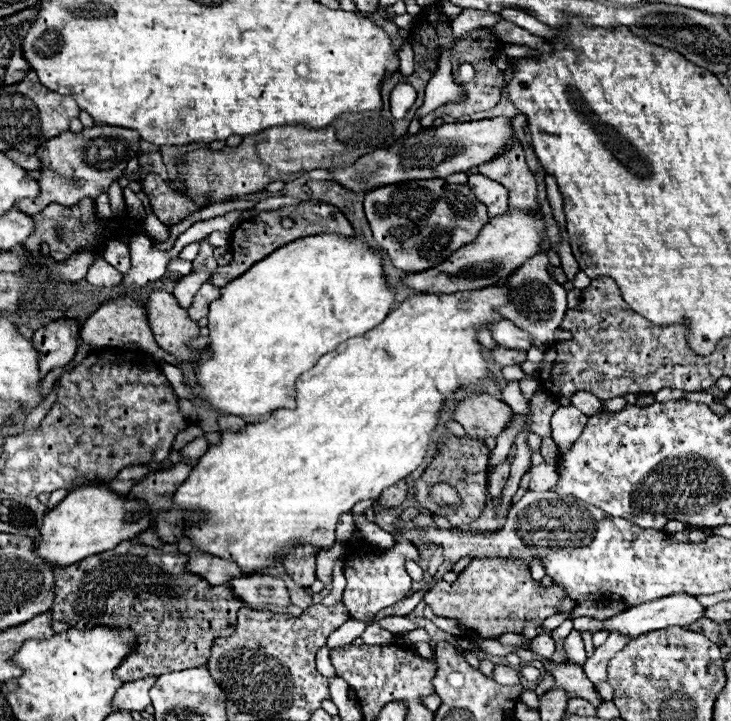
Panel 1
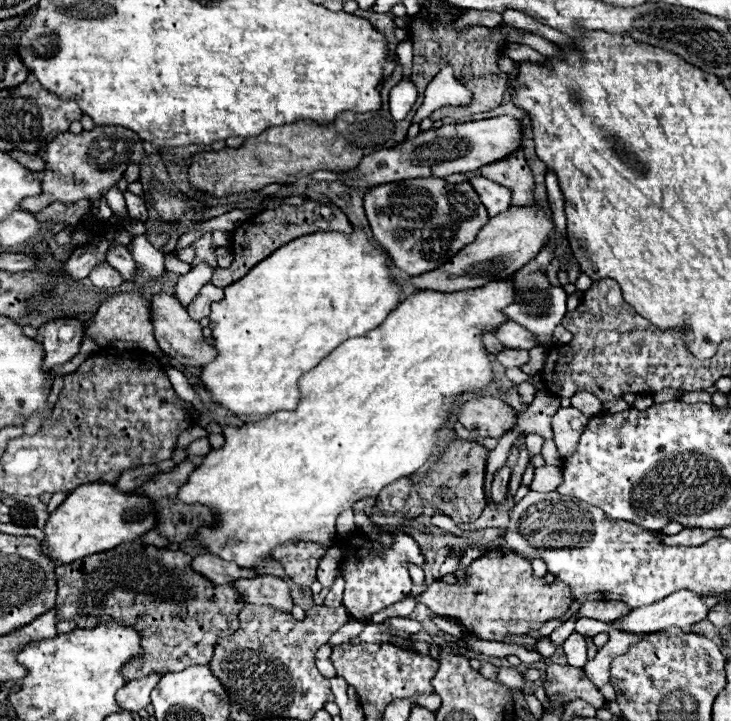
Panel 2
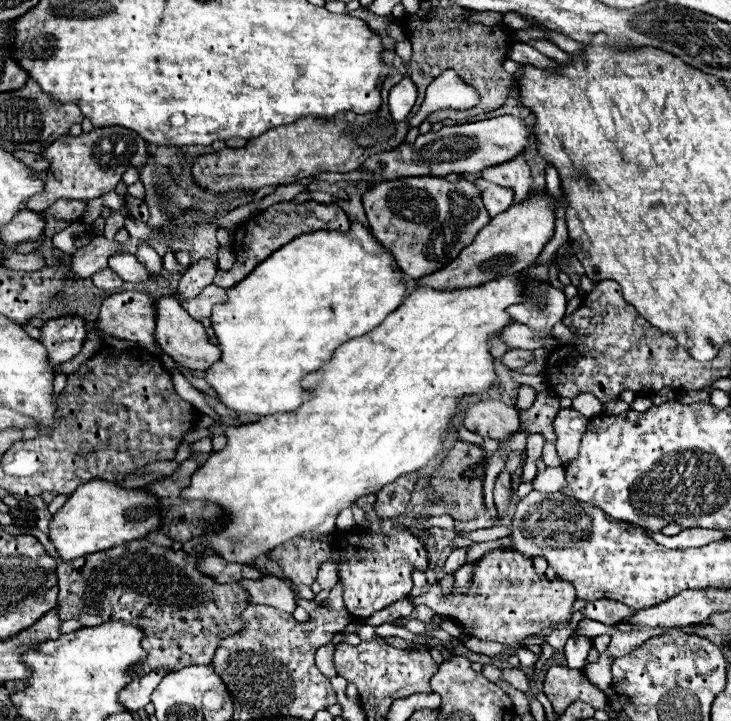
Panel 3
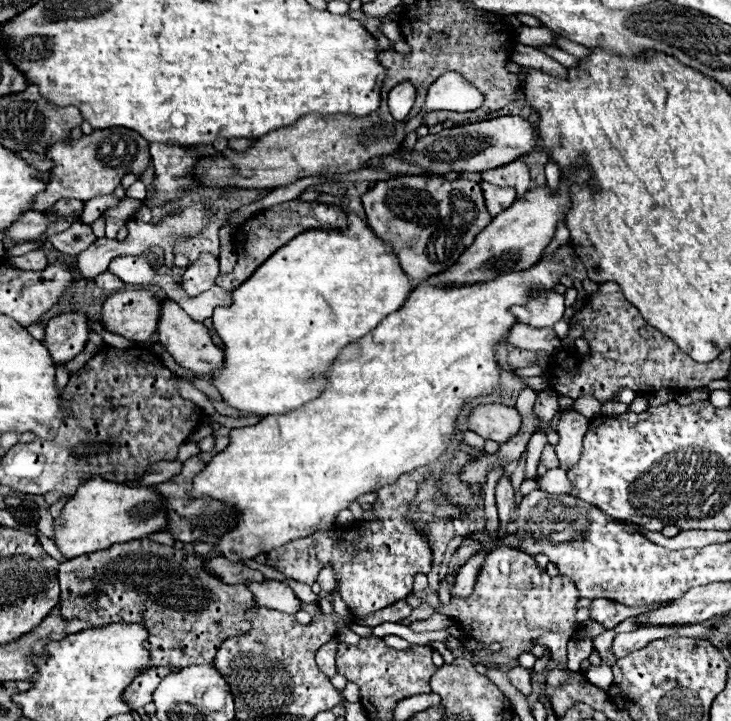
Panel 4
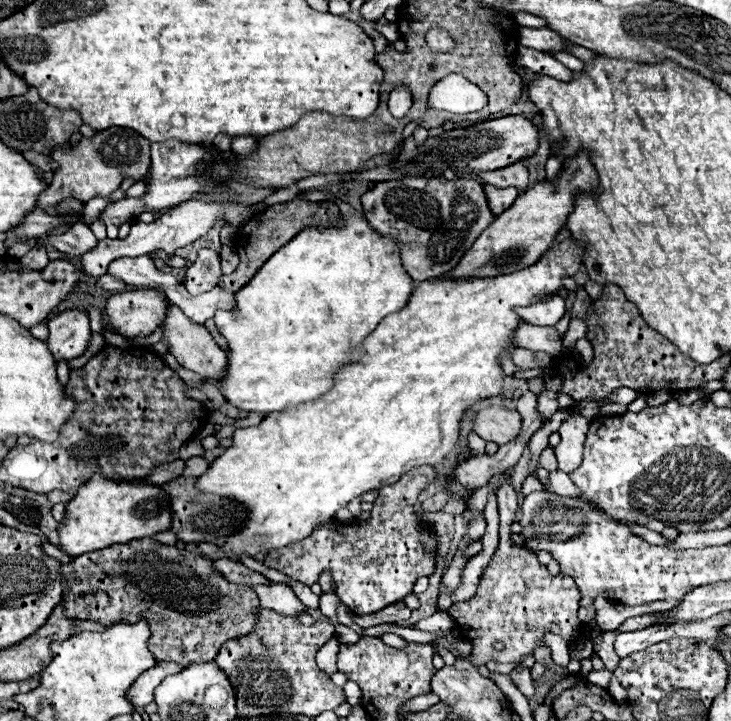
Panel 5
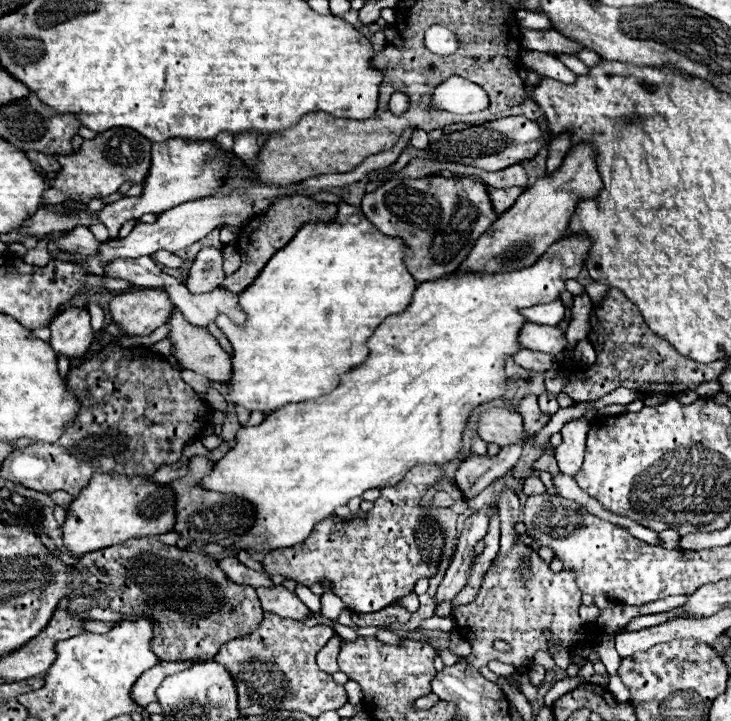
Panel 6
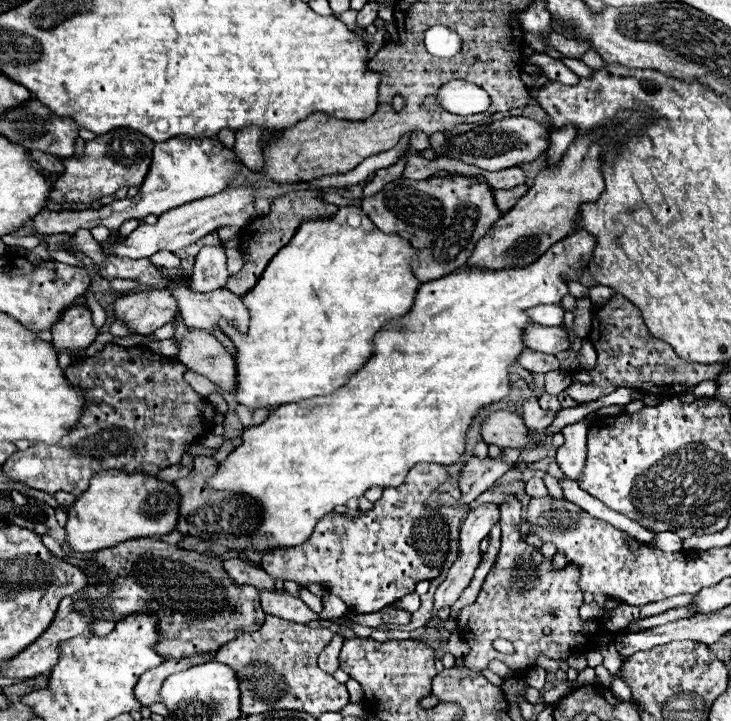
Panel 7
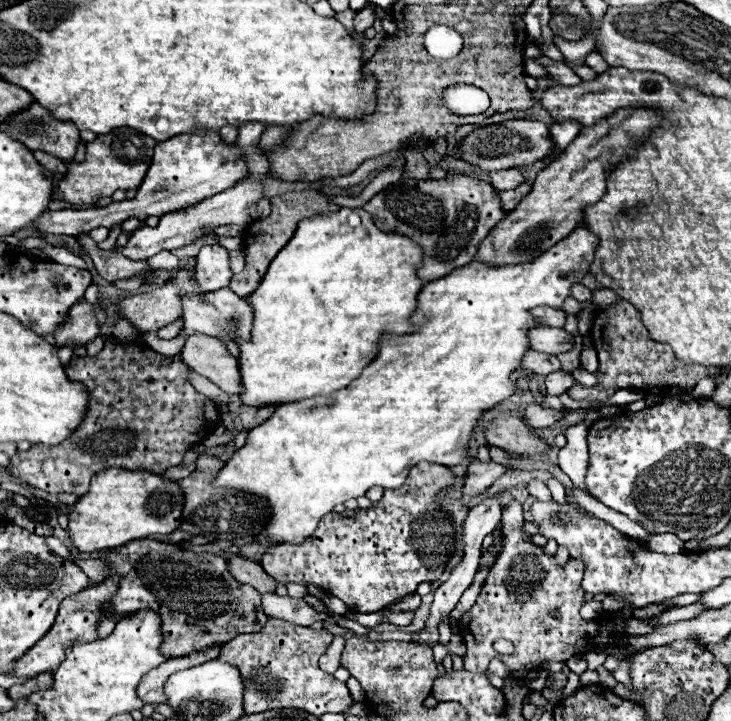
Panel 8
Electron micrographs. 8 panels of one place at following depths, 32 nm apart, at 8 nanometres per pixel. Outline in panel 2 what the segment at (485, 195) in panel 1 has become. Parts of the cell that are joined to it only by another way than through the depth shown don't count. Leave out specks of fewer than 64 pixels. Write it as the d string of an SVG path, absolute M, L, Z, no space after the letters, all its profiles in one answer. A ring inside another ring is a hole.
M476 176L470 180L470 184L476 188L482 204L488 208L490 216L498 216L500 212L506 212L512 202L512 192L500 184L492 184L490 180Z

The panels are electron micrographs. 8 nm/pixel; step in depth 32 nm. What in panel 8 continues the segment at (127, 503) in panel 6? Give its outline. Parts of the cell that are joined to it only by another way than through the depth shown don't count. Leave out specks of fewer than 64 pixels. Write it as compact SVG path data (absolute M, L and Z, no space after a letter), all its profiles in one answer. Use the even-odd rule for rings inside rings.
M108 468L104 472L98 472L92 482L88 494L84 494L70 512L70 540L76 544L80 552L100 552L118 548L130 540L148 538L152 534L172 534L180 526L184 508L184 492L176 480L168 480L160 474L152 474L148 470L120 470L120 468Z

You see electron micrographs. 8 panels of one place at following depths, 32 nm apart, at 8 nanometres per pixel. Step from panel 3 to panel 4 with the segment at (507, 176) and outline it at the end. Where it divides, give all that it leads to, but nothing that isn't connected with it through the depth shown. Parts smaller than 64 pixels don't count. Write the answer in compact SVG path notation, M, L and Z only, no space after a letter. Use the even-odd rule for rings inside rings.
M516 160L512 164L506 164L504 168L494 168L494 170L486 170L480 172L484 182L490 182L494 186L502 186L502 188L516 188L518 198L524 196L530 190L530 172L526 168L526 164L522 160Z

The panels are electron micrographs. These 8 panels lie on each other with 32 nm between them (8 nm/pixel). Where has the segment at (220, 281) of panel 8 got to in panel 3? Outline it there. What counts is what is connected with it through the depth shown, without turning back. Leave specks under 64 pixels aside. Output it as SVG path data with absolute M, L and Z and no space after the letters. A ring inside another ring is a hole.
M200 258L196 264L188 266L188 270L182 274L178 286L182 298L192 298L198 296L204 288L208 288L218 272L218 264L210 258Z

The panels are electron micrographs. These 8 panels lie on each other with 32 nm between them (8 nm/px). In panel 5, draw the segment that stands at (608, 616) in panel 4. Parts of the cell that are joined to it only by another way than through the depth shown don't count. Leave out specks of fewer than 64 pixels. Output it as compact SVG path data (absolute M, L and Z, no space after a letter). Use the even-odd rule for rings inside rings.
M594 598L594 608L596 608L596 624L604 630L604 632L612 632L618 626L622 626L628 618L634 616L642 616L642 614L654 614L654 612L666 612L670 608L674 608L674 604L678 606L682 602L682 598L668 598L668 600L658 600L652 604L644 604L644 606L626 606L626 604L618 604L612 602L608 598Z

